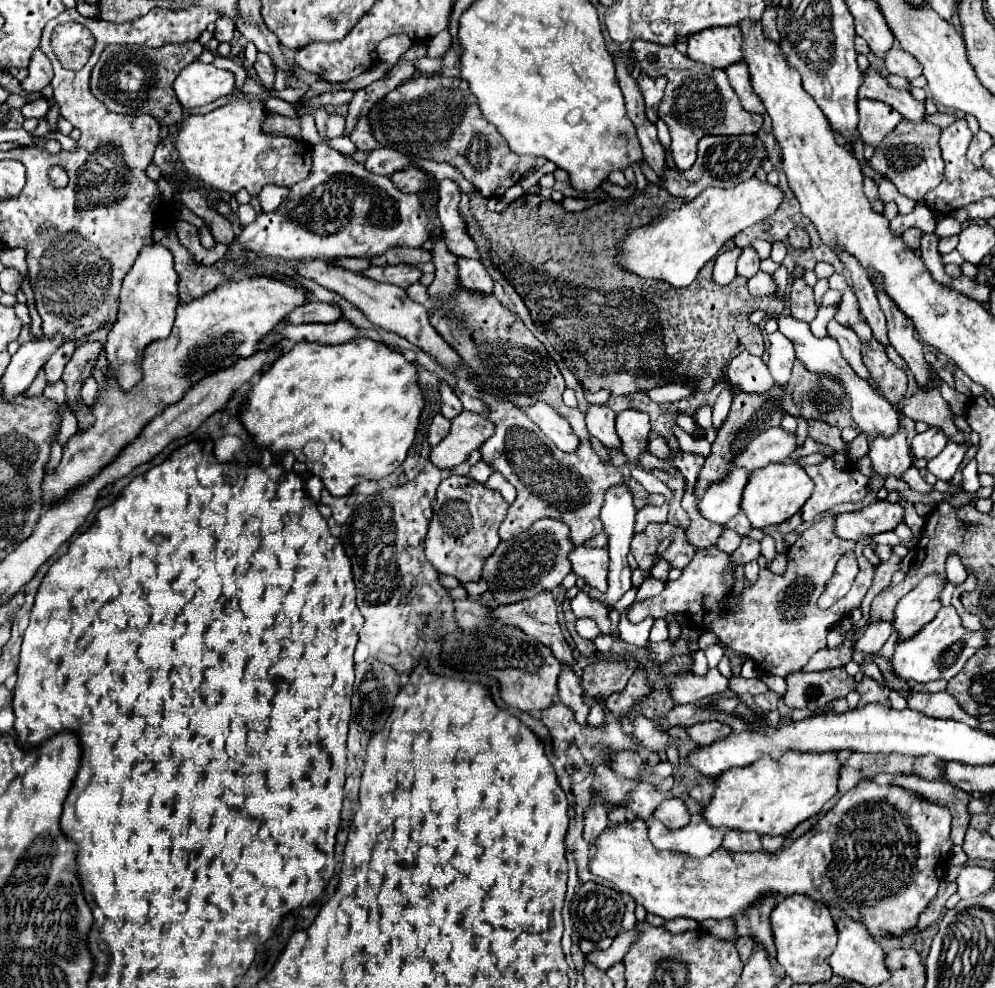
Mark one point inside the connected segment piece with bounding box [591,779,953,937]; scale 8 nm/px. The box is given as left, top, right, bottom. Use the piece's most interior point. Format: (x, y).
(879, 854)

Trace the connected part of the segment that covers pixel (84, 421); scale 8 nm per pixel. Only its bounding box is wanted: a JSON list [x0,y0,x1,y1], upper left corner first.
[63,343,103,425]

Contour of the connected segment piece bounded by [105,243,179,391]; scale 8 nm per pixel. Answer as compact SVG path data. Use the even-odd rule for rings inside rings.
M151 243L143 247L135 259L135 265L123 279L117 321L111 327L105 343L107 359L117 369L117 381L121 383L123 391L133 387L133 383L141 379L141 371L137 369L137 359L135 359L141 355L141 347L147 347L147 343L155 339L169 337L175 321L175 309L179 305L177 289L179 289L179 275L173 267L171 251L161 243Z

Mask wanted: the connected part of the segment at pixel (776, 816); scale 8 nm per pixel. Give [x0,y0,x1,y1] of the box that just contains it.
[703,751,843,835]

